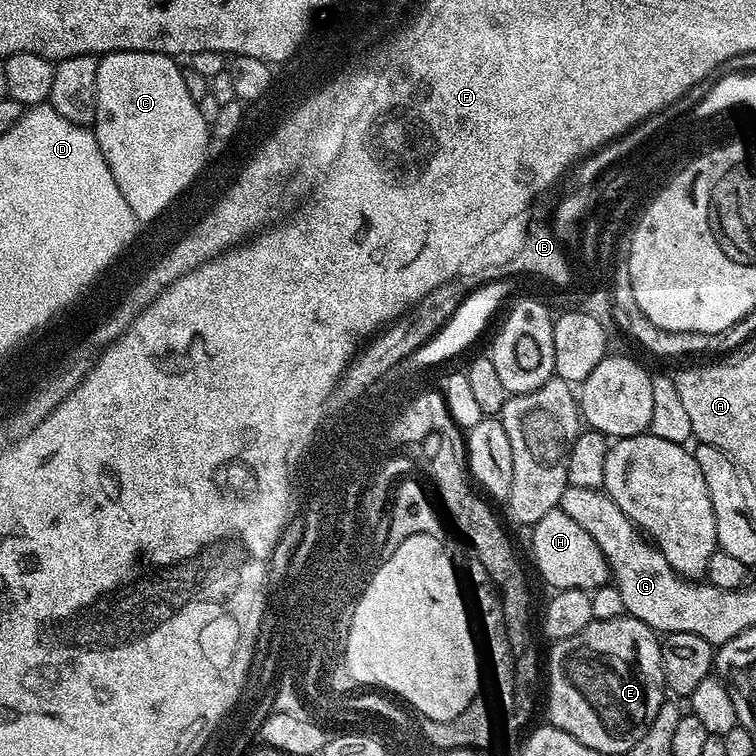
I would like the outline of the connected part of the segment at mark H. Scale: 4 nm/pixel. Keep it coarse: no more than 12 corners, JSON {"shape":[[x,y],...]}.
{"shape":[[559,510],[531,529],[549,589],[595,590],[610,569],[598,542]]}

